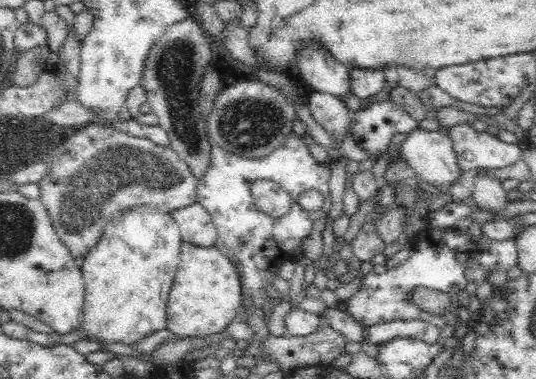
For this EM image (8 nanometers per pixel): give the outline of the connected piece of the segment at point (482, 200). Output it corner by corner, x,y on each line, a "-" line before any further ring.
477,174
475,177
474,192
471,197
480,209
491,213
503,210
508,203
501,181
494,176
484,174

